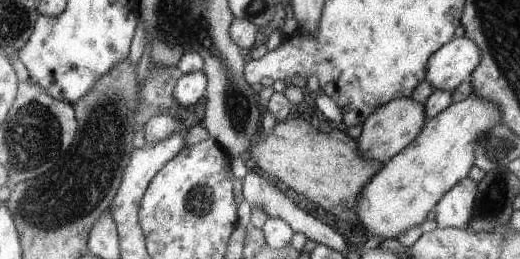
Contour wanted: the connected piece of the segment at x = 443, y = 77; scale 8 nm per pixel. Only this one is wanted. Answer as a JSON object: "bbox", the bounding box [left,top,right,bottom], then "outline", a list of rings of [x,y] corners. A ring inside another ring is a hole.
{"bbox":[426,36,482,91],"outline":[[[466,36],[445,43],[431,56],[426,79],[434,89],[452,91],[481,64],[482,49]]]}

